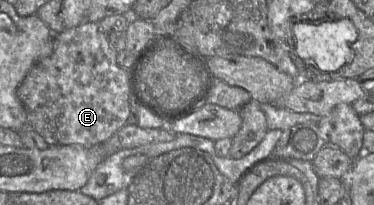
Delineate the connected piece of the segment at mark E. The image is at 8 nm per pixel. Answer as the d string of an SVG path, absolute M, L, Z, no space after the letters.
M85 20L56 34L52 54L37 62L17 89L17 96L27 113L27 127L41 135L48 145L79 144L92 147L109 139L127 124L130 112L129 69L119 66L116 56L108 34L97 22Z

